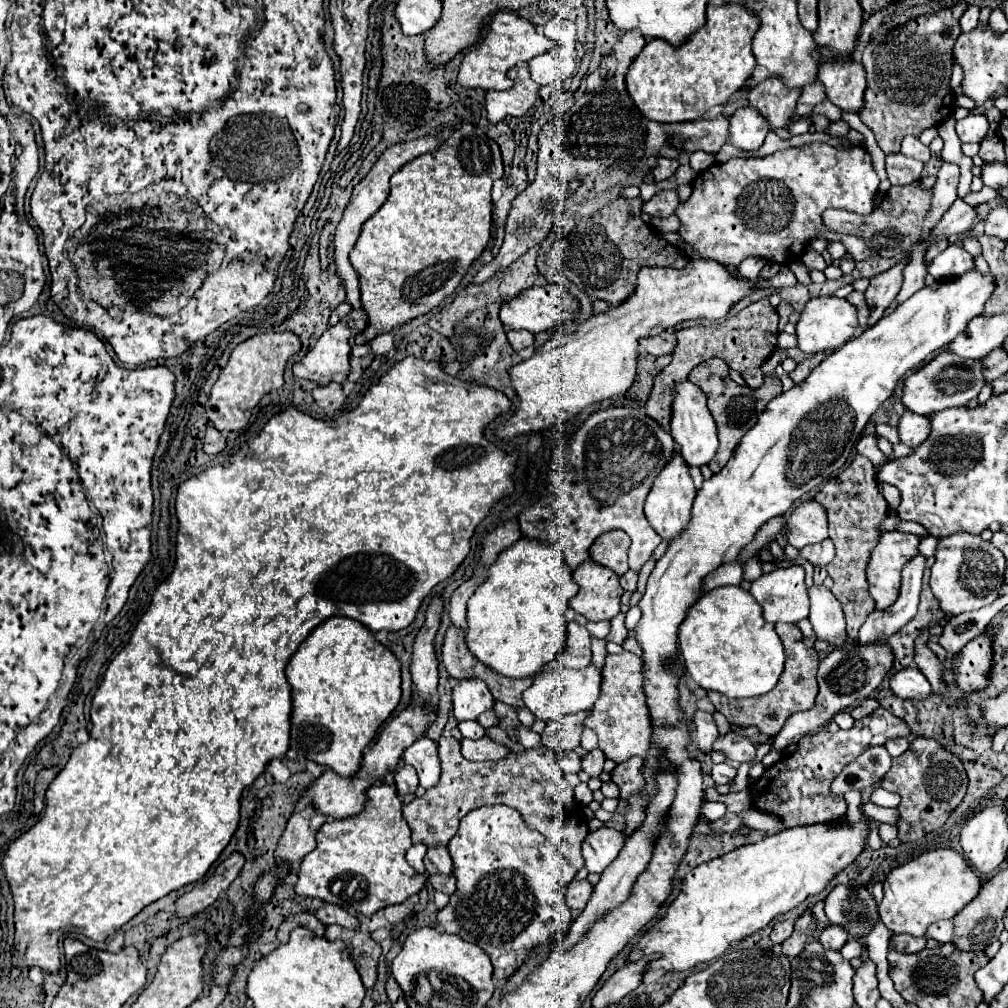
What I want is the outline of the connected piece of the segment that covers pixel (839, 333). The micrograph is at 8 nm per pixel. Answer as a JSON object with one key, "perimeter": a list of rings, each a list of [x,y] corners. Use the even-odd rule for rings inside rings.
{"perimeter":[[[818,297],[806,303],[804,311],[800,313],[800,321],[796,325],[796,335],[798,335],[798,347],[806,355],[816,355],[816,353],[828,353],[838,347],[842,347],[848,339],[854,337],[858,329],[858,315],[856,307],[848,303],[846,299],[840,297]]]}

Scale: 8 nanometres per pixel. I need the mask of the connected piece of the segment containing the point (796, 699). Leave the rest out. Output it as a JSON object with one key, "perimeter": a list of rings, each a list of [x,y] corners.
{"perimeter":[[[778,623],[776,633],[784,643],[786,665],[784,665],[780,681],[768,695],[760,695],[752,699],[728,699],[726,695],[720,695],[718,691],[708,691],[708,699],[714,703],[716,711],[720,711],[728,719],[730,725],[754,725],[760,729],[762,735],[768,735],[768,737],[774,737],[790,715],[812,709],[818,695],[818,683],[816,683],[816,671],[820,663],[818,653],[812,647],[804,645],[802,631],[796,625]]]}

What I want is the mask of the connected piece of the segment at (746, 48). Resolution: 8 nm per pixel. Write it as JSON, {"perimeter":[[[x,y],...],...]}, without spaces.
{"perimeter":[[[708,5],[706,25],[690,35],[684,47],[672,47],[662,39],[652,39],[632,61],[626,75],[626,91],[638,111],[658,123],[696,121],[708,109],[724,105],[742,89],[756,67],[752,55],[752,37],[758,29],[758,17],[744,5]]]}

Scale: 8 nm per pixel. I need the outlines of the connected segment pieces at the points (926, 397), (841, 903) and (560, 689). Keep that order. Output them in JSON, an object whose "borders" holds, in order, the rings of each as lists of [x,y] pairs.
{"borders":[[[[942,351],[930,363],[926,363],[920,371],[906,377],[902,403],[914,413],[930,415],[950,407],[968,405],[972,399],[978,397],[984,385],[986,385],[986,379],[984,379],[982,359],[964,359],[952,351]]],[[[882,882],[874,884],[872,891],[866,885],[842,883],[836,885],[826,897],[824,911],[830,923],[846,929],[852,939],[862,939],[880,921],[878,905],[882,898]]],[[[590,663],[584,669],[552,669],[552,671],[542,671],[534,677],[532,687],[528,687],[522,695],[526,707],[536,715],[536,719],[542,721],[552,721],[552,719],[562,719],[564,715],[578,713],[578,711],[588,711],[596,705],[598,697],[602,691],[602,669]]]]}

